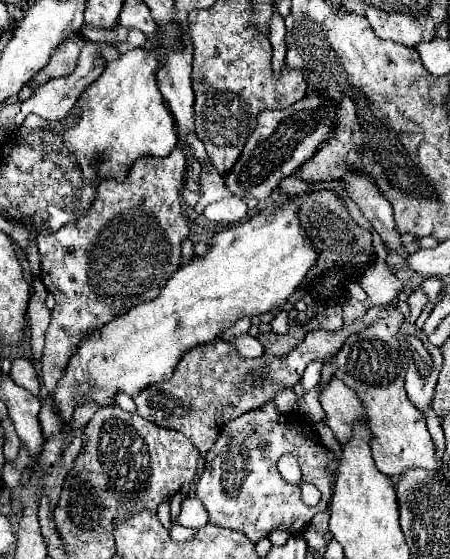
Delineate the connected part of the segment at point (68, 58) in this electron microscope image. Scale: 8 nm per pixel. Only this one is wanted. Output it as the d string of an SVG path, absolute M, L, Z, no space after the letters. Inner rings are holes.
M75 34L75 36L71 36L71 40L65 40L61 44L61 48L55 48L49 64L43 70L39 70L39 74L31 80L31 88L35 88L41 82L47 82L51 78L71 74L77 66L77 58L79 58L79 52L83 46L85 46L85 38L81 34Z

